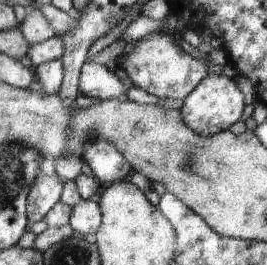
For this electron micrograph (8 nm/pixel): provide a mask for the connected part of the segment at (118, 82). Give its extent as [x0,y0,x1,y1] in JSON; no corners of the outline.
[80,62,132,100]

